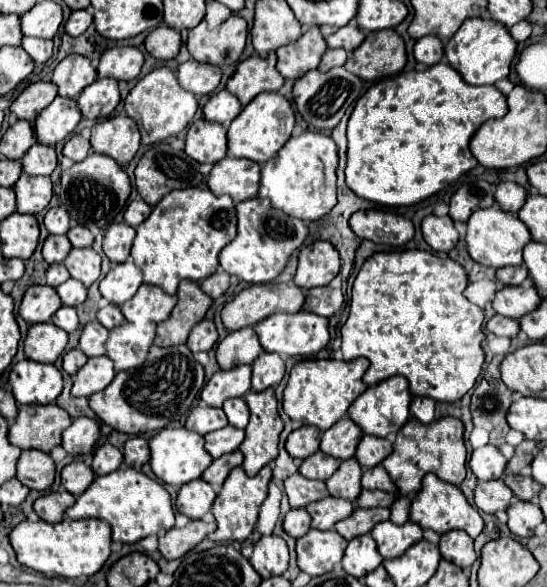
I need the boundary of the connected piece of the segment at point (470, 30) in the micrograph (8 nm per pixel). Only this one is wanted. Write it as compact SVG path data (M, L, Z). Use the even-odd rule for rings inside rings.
M481 17L465 19L459 31L445 45L445 55L451 67L459 71L463 81L469 85L491 85L499 79L505 79L509 75L515 51L517 51L517 43L509 35L507 27L497 21L481 19Z

